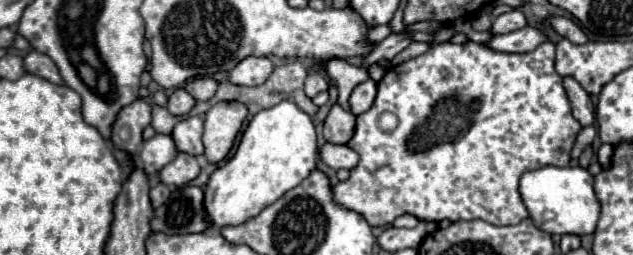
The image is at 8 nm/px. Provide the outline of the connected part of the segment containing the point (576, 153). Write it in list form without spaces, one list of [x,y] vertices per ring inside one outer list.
[[[593,126],[583,128],[583,130],[579,132],[579,136],[577,136],[577,142],[575,142],[573,150],[571,150],[571,158],[577,160],[577,158],[581,156],[581,152],[583,152],[587,146],[591,146],[593,138],[595,138],[595,128],[593,128]]]

